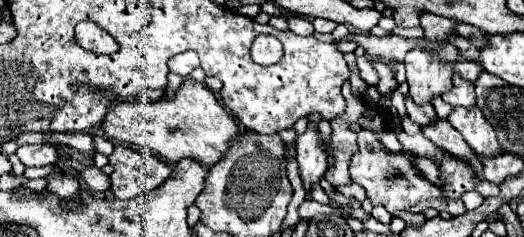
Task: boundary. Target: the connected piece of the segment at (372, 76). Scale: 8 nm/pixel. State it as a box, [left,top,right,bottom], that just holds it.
[358,56,378,85]

